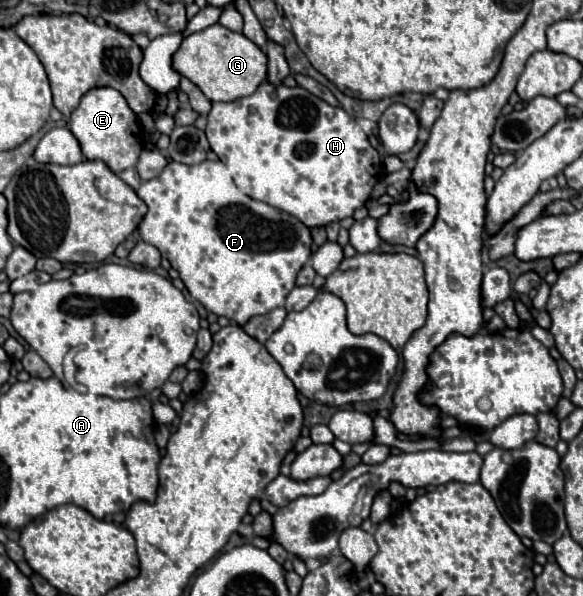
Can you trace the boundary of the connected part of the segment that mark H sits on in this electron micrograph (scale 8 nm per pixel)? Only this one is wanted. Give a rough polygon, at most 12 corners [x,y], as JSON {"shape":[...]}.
{"shape":[[263,81],[205,135],[245,195],[323,227],[381,171],[345,109]]}

